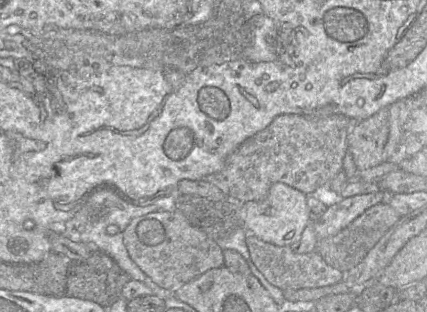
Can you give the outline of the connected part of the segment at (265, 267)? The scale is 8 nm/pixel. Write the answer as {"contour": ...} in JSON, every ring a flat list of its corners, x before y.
{"contour":[[251,233,246,235,246,245,257,269,274,286,287,289,317,288,344,280,345,273,328,265,317,251,295,253,290,246,278,246,262,241]]}

